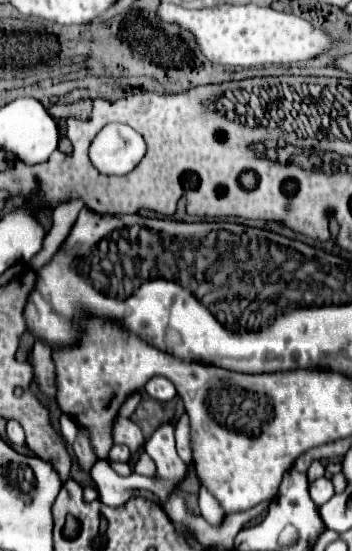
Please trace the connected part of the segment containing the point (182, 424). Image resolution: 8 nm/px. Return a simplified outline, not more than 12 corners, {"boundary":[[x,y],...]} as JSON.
{"boundary":[[187,414],[175,424],[177,454],[191,462],[191,426]]}

